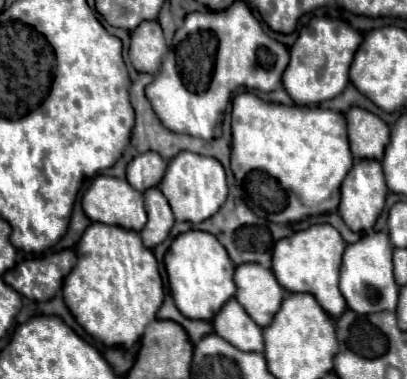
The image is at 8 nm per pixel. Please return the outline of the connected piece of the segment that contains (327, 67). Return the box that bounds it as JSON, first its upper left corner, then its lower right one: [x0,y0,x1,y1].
[282,17,362,105]

